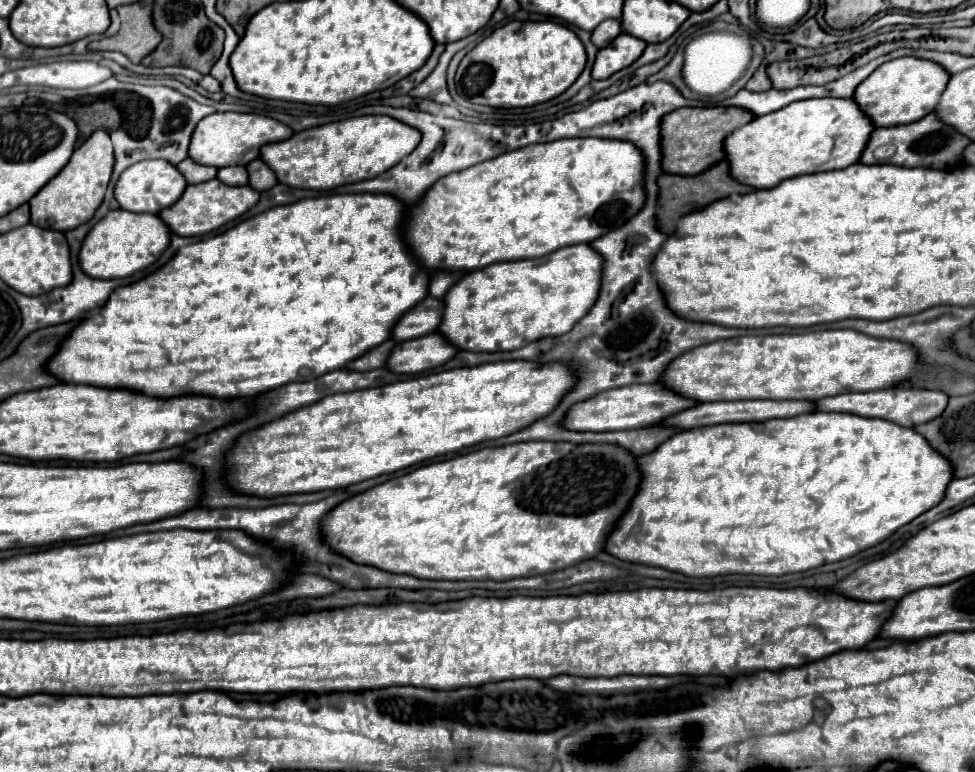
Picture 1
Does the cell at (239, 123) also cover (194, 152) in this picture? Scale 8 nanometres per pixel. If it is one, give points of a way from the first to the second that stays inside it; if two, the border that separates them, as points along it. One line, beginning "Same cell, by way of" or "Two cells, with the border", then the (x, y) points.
Same cell, by way of (217, 136)

